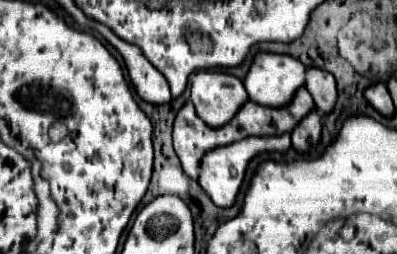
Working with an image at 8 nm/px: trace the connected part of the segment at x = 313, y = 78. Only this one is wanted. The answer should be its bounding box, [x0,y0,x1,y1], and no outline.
[306,67,336,113]

